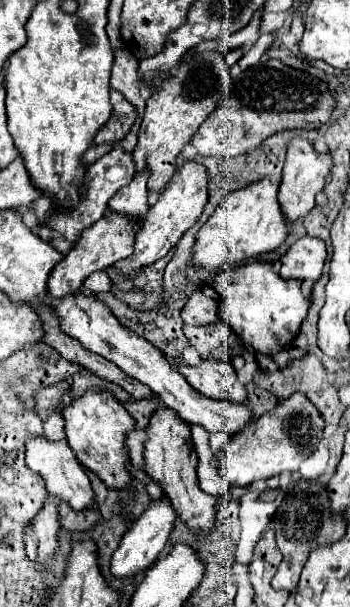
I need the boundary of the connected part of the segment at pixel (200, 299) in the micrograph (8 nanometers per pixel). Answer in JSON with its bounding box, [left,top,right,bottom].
[182,291,218,325]

